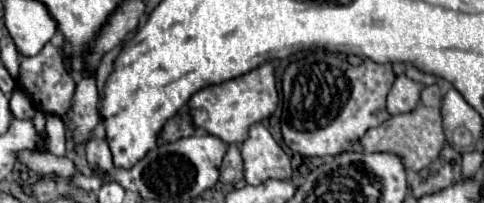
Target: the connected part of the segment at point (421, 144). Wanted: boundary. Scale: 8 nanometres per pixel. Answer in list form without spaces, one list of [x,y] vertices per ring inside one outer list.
[[[428,85],[422,89],[420,93],[420,103],[416,105],[416,109],[412,109],[410,113],[400,113],[400,115],[392,115],[388,121],[384,121],[378,127],[372,127],[364,133],[364,137],[360,139],[362,147],[366,153],[380,153],[380,151],[388,151],[388,153],[396,153],[402,157],[406,169],[410,171],[420,171],[424,167],[428,167],[432,161],[438,159],[446,137],[442,131],[442,117],[440,117],[440,105],[442,105],[442,91],[438,85]]]

